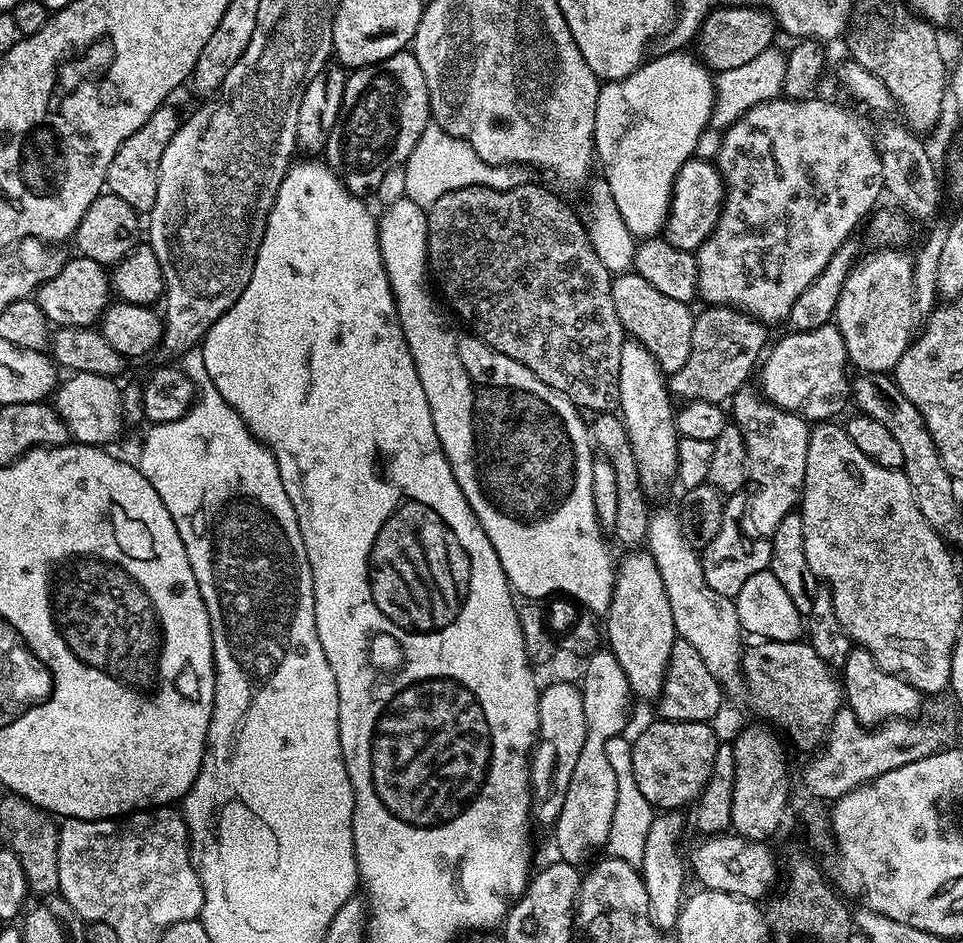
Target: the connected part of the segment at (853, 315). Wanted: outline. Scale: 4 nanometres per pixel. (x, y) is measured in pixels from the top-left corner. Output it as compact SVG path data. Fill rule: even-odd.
M880 246L868 251L848 272L842 294L838 294L834 323L846 342L849 361L855 367L857 364L861 373L888 374L914 339L914 260L896 246Z

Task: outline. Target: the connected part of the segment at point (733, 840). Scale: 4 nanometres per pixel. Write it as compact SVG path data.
M712 834L701 840L704 841L692 852L690 872L704 883L701 885L707 891L725 892L760 902L764 895L767 897L777 887L776 856L767 848L767 843L735 834Z

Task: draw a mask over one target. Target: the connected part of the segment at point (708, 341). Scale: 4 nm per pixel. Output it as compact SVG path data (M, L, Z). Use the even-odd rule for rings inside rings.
M708 306L705 309L705 312L697 311L694 316L690 358L686 358L682 370L667 377L666 383L669 393L676 398L681 396L681 401L706 400L723 405L731 401L739 388L749 383L748 375L752 367L754 372L769 343L768 332L764 329L767 328L765 321L757 320L739 308Z

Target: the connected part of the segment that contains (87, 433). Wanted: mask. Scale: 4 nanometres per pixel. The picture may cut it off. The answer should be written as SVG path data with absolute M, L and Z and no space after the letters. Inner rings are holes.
M73 372L59 381L54 392L54 407L68 427L68 435L80 444L107 445L125 427L121 385L111 376Z

